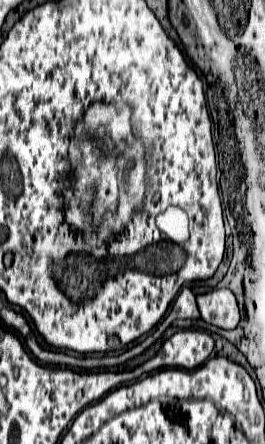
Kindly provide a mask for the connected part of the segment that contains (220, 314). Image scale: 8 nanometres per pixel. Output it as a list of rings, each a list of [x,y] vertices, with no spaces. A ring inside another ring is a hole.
[[[215,288],[207,294],[199,294],[197,306],[199,306],[201,318],[207,324],[213,324],[225,330],[235,328],[241,319],[237,300],[233,292],[227,288]]]

